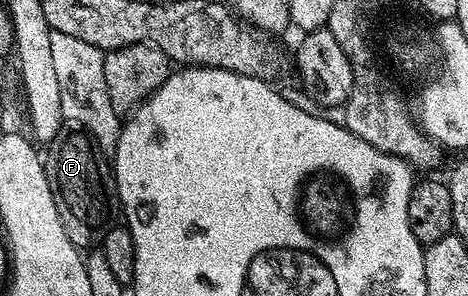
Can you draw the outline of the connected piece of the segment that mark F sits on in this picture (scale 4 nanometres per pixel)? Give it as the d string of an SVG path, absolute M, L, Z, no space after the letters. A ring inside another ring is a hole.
M81 128L68 130L49 143L47 150L50 151L44 154L46 175L56 200L58 219L64 224L64 232L68 232L68 240L79 248L94 248L116 225L114 217L120 214L118 187L114 185L114 172L107 155L95 146L93 138Z

